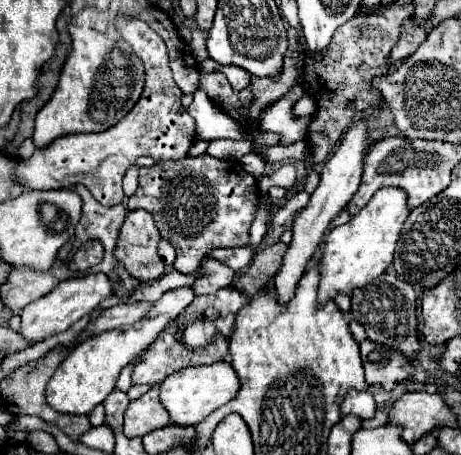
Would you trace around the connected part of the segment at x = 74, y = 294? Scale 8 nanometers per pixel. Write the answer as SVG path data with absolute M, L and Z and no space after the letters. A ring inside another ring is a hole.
M88 274L82 278L72 278L72 280L64 280L60 282L52 292L48 292L46 296L30 302L22 314L20 314L20 334L30 342L42 342L54 334L60 334L64 330L68 330L72 324L76 324L84 314L90 314L102 300L106 300L108 296L112 296L112 288L110 288L110 280L102 274Z

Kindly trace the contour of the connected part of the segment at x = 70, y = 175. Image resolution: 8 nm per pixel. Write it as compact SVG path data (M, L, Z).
M118 16L116 20L118 30L122 32L124 40L130 42L138 58L144 62L146 68L146 88L142 92L142 100L110 130L98 132L98 134L66 134L50 142L46 148L36 148L34 154L28 160L20 160L18 168L14 170L14 180L22 184L28 190L58 190L58 188L74 188L76 184L84 184L90 194L104 206L114 206L124 200L122 192L122 178L126 170L134 164L138 156L150 156L154 160L178 160L184 158L194 142L194 120L186 112L186 108L180 104L182 92L172 80L172 70L168 66L168 52L162 42L162 38L142 20L128 18L128 16Z

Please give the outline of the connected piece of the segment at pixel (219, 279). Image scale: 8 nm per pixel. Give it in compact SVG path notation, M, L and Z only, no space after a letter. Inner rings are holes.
M204 258L202 260L202 268L204 268L204 274L202 278L198 278L194 282L194 292L196 296L202 296L202 294L216 294L220 288L226 288L232 284L234 280L234 270L230 270L228 266L212 260L212 258Z

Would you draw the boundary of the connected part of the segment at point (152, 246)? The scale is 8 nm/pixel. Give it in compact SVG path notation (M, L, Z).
M134 210L126 216L120 228L118 248L114 256L126 268L130 268L138 280L158 280L164 274L164 262L156 252L158 242L160 234L150 212Z

